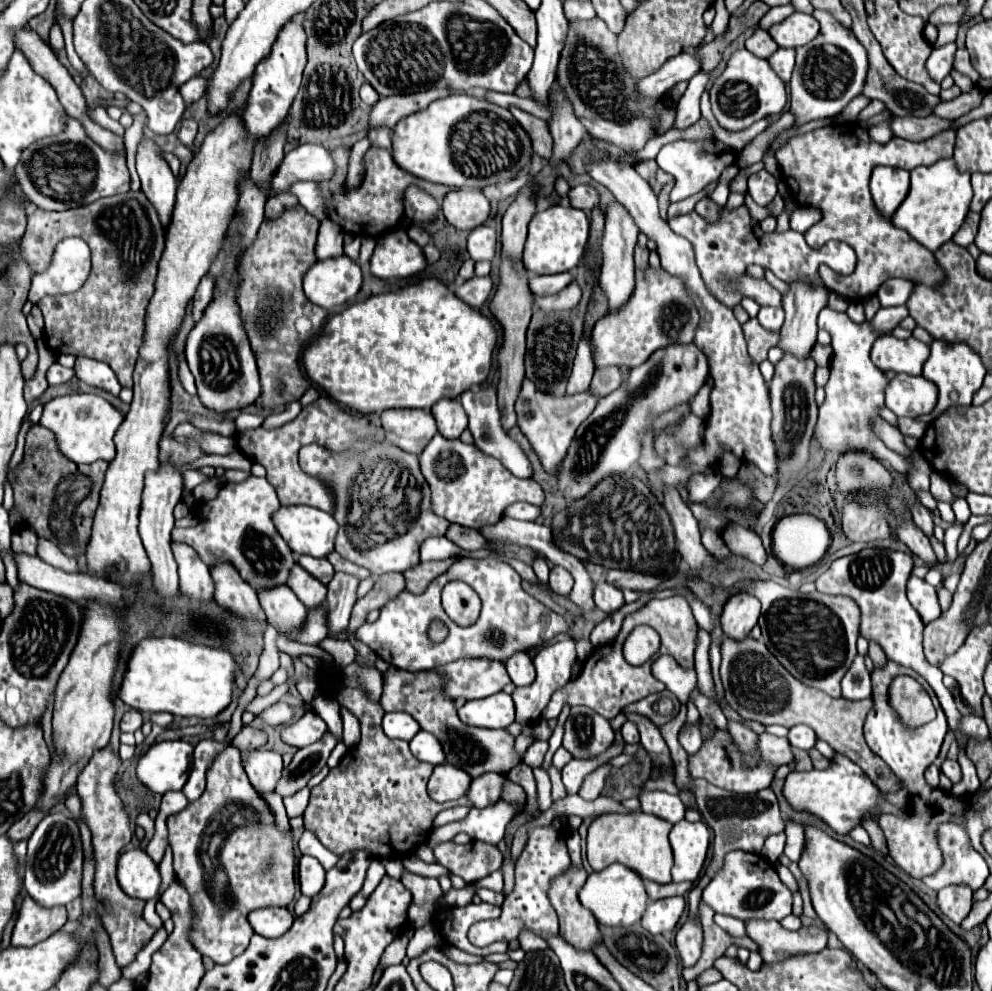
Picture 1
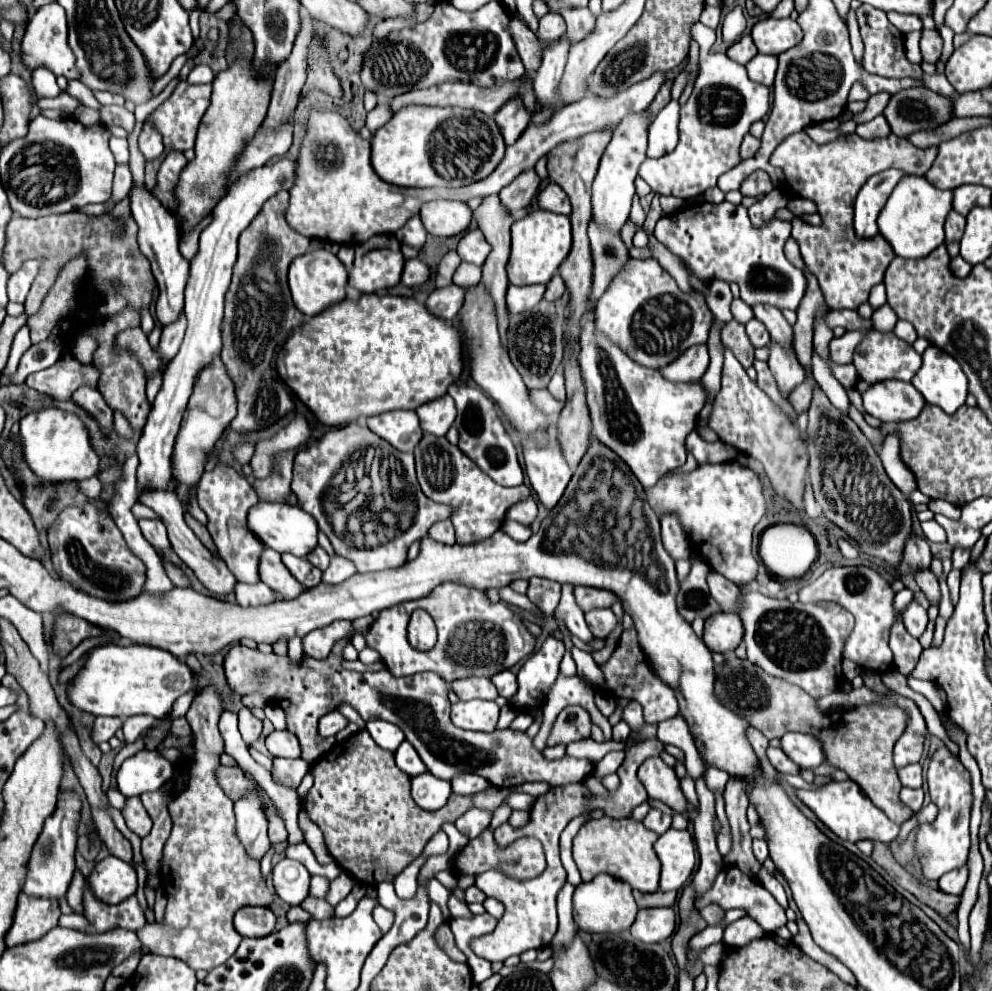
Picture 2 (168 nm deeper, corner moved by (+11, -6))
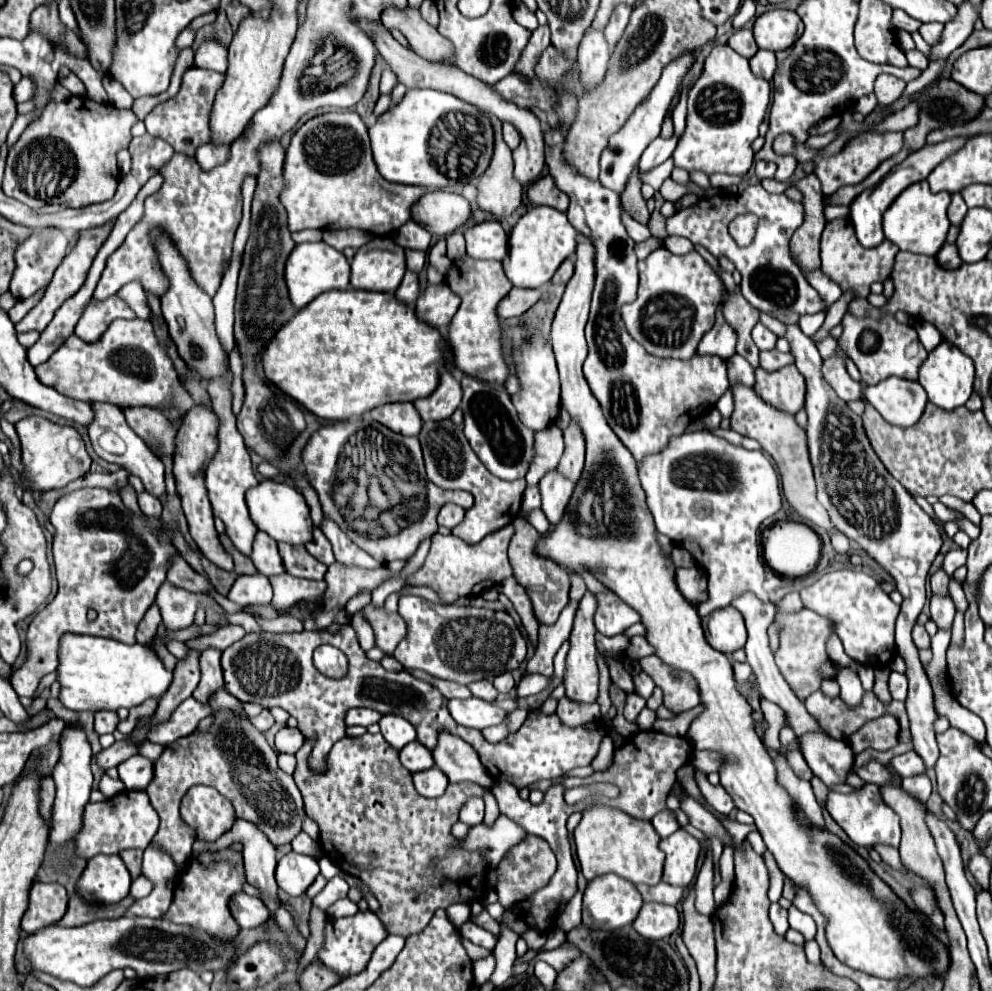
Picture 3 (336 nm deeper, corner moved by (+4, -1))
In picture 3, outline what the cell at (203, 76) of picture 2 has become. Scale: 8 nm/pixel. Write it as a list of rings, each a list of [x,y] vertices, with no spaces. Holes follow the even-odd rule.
[[[210,37],[210,39],[200,43],[200,47],[196,51],[194,65],[202,67],[202,69],[212,69],[212,71],[224,73],[228,67],[226,57],[228,57],[226,45],[222,45],[222,41],[218,37]]]

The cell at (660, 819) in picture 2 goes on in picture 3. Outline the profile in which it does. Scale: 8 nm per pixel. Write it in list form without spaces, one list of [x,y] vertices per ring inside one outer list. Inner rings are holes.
[[[664,811],[658,813],[650,823],[654,825],[654,829],[656,829],[656,833],[658,833],[660,837],[668,837],[668,835],[672,835],[672,833],[678,829],[676,819],[674,819],[670,813],[664,813]]]

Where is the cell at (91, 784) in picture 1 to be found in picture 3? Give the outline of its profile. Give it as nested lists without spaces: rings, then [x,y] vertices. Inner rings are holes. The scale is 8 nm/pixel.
[[[140,875],[140,877],[134,881],[134,885],[132,885],[132,895],[134,895],[136,899],[140,899],[140,897],[146,897],[152,889],[154,889],[154,883],[152,883],[148,877]]]

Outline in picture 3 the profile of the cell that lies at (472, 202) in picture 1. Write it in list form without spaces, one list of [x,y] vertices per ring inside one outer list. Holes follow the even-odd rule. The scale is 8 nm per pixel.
[[[432,191],[422,195],[410,209],[412,221],[426,227],[432,235],[446,237],[466,223],[470,217],[470,203],[450,191]]]

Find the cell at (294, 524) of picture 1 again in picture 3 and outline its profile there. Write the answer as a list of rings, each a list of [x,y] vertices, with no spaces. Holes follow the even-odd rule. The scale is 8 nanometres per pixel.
[[[264,479],[256,487],[250,487],[246,491],[246,505],[250,509],[250,517],[254,525],[260,531],[266,531],[272,539],[290,545],[304,545],[310,541],[310,531],[312,531],[310,509],[304,501],[304,495],[296,487],[290,487],[286,483],[276,483],[272,479]]]

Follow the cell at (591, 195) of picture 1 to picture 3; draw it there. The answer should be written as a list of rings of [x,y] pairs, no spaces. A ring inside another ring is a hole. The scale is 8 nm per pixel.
[[[550,175],[538,177],[534,183],[530,183],[530,187],[526,189],[526,195],[528,195],[532,205],[548,205],[548,207],[554,207],[558,211],[568,209],[568,195],[562,193],[554,185],[554,179]]]

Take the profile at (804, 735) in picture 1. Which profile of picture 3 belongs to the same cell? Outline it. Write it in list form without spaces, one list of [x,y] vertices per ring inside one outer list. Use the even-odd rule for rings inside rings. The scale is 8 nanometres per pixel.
[[[808,733],[802,737],[802,755],[814,775],[828,787],[846,781],[854,767],[854,753],[842,739],[832,739],[824,733]]]

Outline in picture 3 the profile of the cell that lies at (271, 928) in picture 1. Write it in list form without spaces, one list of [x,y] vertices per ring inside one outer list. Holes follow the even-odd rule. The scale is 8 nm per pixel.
[[[236,893],[230,899],[230,911],[232,911],[232,917],[236,919],[236,923],[242,929],[260,927],[270,915],[266,905],[258,897],[252,897],[252,895],[246,895],[246,893]]]

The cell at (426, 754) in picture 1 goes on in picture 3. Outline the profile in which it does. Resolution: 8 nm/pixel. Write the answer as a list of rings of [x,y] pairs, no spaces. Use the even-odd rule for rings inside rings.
[[[418,741],[408,743],[408,745],[400,751],[400,761],[402,761],[402,765],[404,765],[408,771],[412,771],[412,773],[434,767],[432,751],[426,749],[424,745],[418,745]]]

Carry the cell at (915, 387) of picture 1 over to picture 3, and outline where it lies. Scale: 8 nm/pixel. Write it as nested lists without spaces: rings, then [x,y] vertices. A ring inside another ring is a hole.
[[[890,377],[878,385],[870,385],[864,393],[870,405],[896,427],[912,427],[922,417],[928,403],[926,391],[918,381],[900,377]]]

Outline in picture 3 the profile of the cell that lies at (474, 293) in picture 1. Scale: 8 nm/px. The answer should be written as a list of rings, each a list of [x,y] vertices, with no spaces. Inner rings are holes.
[[[440,283],[426,287],[426,291],[418,297],[414,311],[418,311],[420,321],[442,331],[458,311],[458,305],[460,297],[454,295],[446,283]]]

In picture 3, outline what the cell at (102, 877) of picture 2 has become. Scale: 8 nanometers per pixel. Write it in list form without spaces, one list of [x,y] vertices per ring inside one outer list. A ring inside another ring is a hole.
[[[96,855],[78,877],[76,895],[88,903],[118,903],[130,891],[130,873],[120,855]]]

